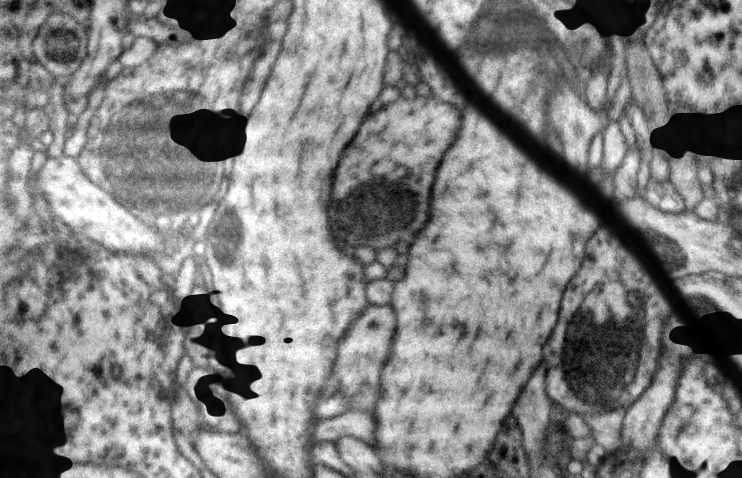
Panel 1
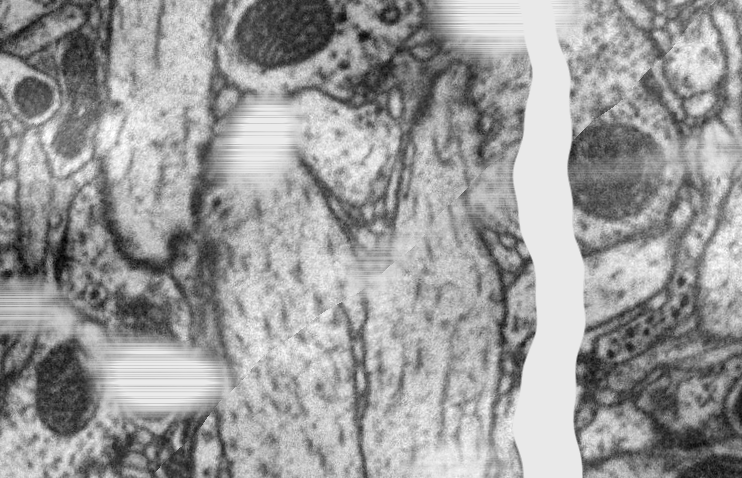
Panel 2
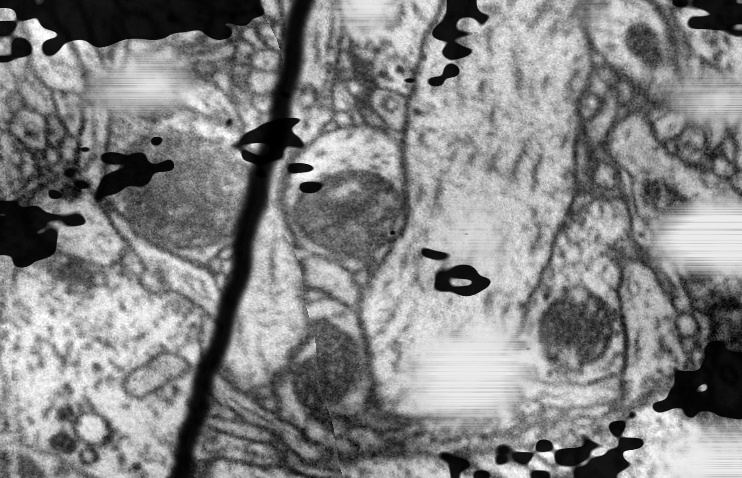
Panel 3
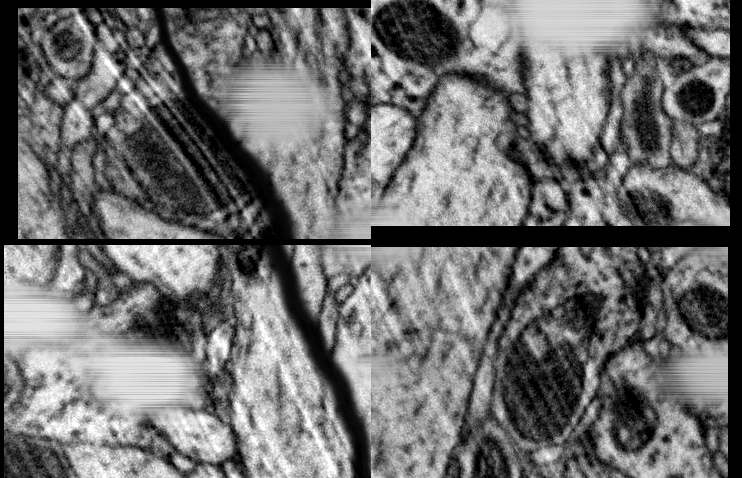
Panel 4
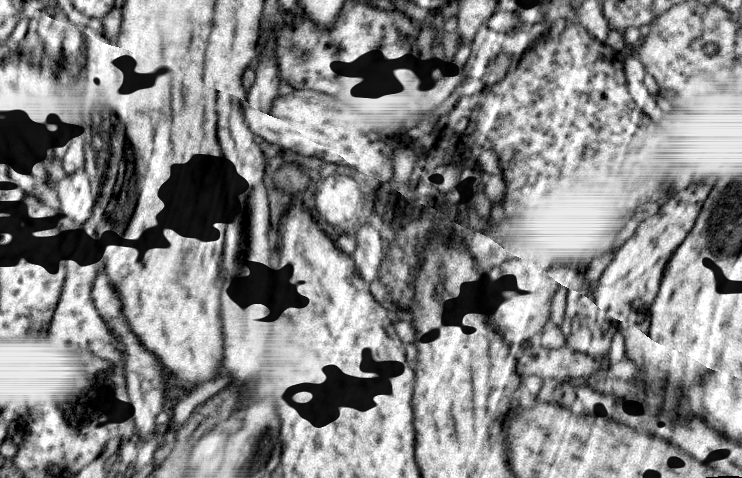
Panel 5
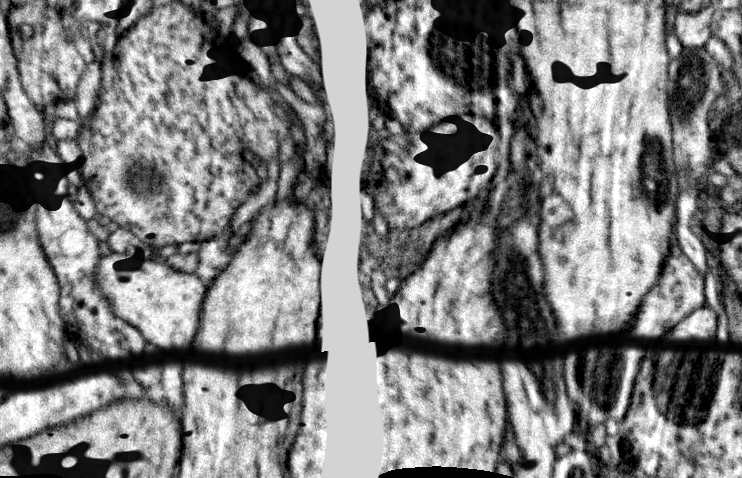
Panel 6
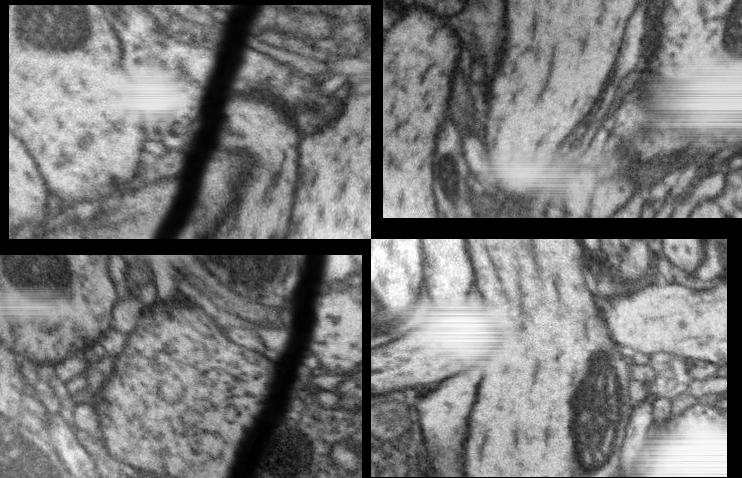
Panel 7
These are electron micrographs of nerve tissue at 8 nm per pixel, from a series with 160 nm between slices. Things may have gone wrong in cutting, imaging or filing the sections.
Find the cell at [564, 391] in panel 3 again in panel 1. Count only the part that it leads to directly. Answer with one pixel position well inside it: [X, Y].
[607, 428]

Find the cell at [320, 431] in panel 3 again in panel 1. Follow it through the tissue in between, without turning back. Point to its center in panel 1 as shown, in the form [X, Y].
[363, 357]

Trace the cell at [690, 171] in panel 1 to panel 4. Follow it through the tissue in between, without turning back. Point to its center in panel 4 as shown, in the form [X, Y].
[685, 147]

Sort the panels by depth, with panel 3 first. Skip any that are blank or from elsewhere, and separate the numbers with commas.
3, 1, 4, 2, 6, 5, 7

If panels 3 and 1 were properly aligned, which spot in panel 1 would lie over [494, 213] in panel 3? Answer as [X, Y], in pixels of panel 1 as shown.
[531, 213]

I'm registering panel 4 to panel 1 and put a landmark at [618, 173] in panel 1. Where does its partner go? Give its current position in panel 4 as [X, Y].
[618, 127]

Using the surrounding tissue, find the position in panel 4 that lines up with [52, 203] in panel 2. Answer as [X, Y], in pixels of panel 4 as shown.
[649, 206]

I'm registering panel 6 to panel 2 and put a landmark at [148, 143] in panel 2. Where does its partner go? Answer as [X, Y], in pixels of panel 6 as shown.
[615, 182]

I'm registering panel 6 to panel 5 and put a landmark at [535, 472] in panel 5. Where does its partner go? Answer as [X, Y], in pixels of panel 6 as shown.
[174, 442]

